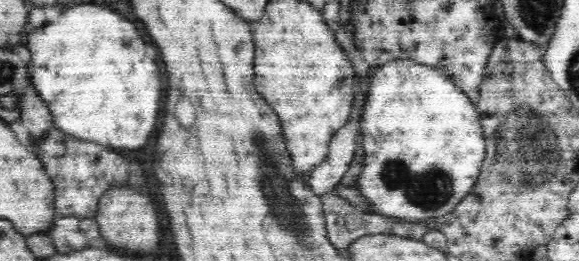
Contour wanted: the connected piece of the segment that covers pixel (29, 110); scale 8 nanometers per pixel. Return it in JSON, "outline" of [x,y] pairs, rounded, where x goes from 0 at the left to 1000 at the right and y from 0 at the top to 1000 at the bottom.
{"outline":[[[47,326],[33,383],[31,418],[40,479],[52,502],[55,529],[73,529],[76,513],[90,506],[92,452],[85,398],[73,379],[64,337]]]}

